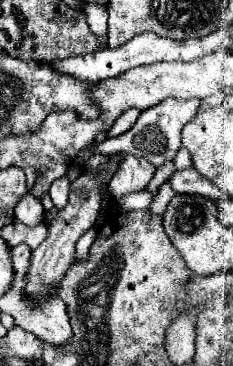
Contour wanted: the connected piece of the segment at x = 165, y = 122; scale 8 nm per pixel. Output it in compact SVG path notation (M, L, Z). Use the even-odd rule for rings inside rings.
M168 98L162 104L140 112L140 118L128 132L124 132L122 136L116 136L116 138L108 138L105 142L95 143L93 150L100 154L110 154L112 150L122 150L124 154L142 156L142 158L150 160L154 164L154 168L158 168L158 166L166 164L168 160L174 160L174 156L180 148L180 132L182 132L184 124L188 124L196 116L198 106L200 106L200 102L182 102L176 98Z

